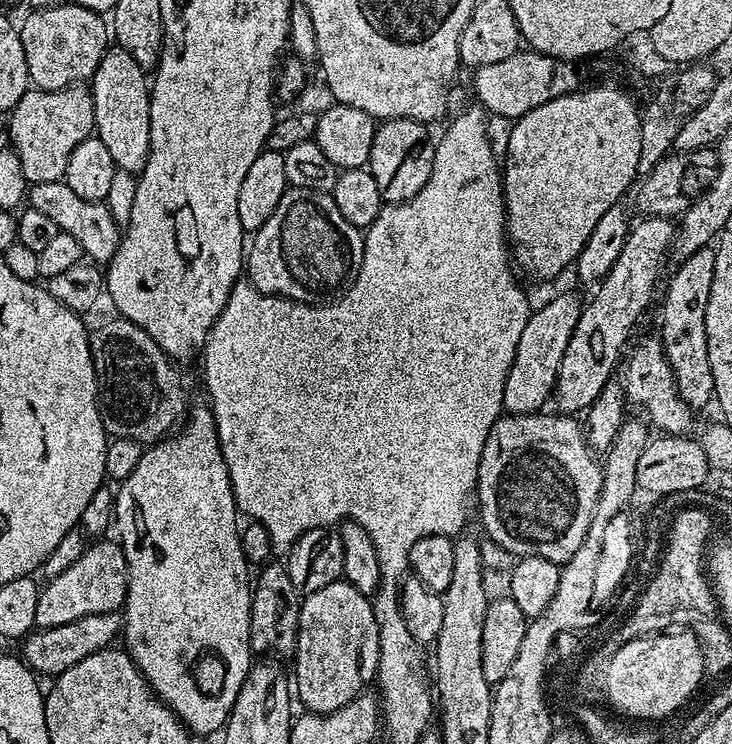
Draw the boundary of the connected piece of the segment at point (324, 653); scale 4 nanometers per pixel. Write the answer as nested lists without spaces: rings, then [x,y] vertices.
[[[341,578],[333,582],[330,586],[322,586],[322,590],[314,590],[314,594],[303,597],[300,601],[300,617],[298,618],[297,626],[297,644],[294,655],[296,662],[296,680],[294,676],[294,692],[305,705],[303,706],[309,712],[333,712],[342,706],[346,706],[346,702],[350,702],[355,696],[361,695],[365,691],[364,683],[375,681],[376,667],[378,666],[378,622],[376,615],[372,609],[373,601],[369,597],[364,596],[358,590],[354,590],[354,586],[350,586],[347,580]]]

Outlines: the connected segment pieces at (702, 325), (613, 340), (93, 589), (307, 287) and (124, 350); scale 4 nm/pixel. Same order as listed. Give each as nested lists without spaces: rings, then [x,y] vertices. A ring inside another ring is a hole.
[[[715,247],[699,248],[685,260],[675,266],[676,273],[668,280],[668,289],[664,292],[664,305],[660,308],[660,329],[658,335],[666,358],[670,362],[670,370],[674,374],[676,389],[689,408],[699,410],[714,400],[714,374],[710,374],[710,354],[706,350],[706,302],[710,302],[710,286],[714,282]]]
[[[650,216],[637,221],[628,229],[626,246],[622,246],[618,262],[614,262],[610,274],[606,274],[606,278],[593,291],[597,292],[593,294],[592,301],[589,304],[587,301],[581,307],[580,317],[566,346],[566,354],[562,354],[562,366],[556,378],[554,404],[556,400],[557,413],[580,414],[596,401],[633,339],[632,327],[643,318],[644,311],[652,304],[664,259],[670,256],[674,224],[666,216]]]
[[[100,538],[89,543],[84,549],[82,558],[78,558],[74,566],[62,570],[58,578],[47,581],[41,587],[36,615],[37,629],[66,626],[78,618],[120,612],[123,609],[128,589],[126,554],[115,539],[108,539]]]
[[[289,188],[278,210],[251,237],[246,276],[264,296],[283,296],[297,304],[327,304],[350,290],[360,273],[365,247],[361,229],[342,218],[329,193]]]
[[[115,319],[106,321],[101,328],[93,327],[88,337],[100,391],[98,403],[102,426],[109,437],[121,436],[138,440],[145,446],[151,446],[157,440],[165,439],[175,429],[172,427],[176,423],[179,425],[185,419],[184,388],[180,385],[179,374],[176,373],[177,365],[156,345],[154,338],[150,338],[146,330],[142,330],[136,324],[131,324],[128,320]]]

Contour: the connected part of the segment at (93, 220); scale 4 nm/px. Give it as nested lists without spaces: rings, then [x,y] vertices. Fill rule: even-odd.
[[[55,180],[31,185],[26,197],[26,204],[27,207],[46,214],[46,218],[54,218],[54,222],[60,227],[61,232],[70,234],[70,238],[76,239],[78,246],[82,246],[84,256],[89,261],[104,266],[114,258],[120,245],[122,228],[121,225],[114,222],[114,214],[110,214],[108,207],[101,201],[78,198],[78,194],[74,194],[74,190],[70,190],[70,186],[63,180]]]

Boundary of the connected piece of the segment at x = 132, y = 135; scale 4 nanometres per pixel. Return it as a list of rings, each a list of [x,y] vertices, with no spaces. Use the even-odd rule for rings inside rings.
[[[112,46],[105,52],[102,62],[98,62],[98,70],[92,75],[90,87],[94,98],[95,135],[100,137],[106,150],[110,150],[110,158],[114,158],[119,171],[133,174],[143,172],[150,150],[150,80],[145,69],[140,68],[124,48]]]

